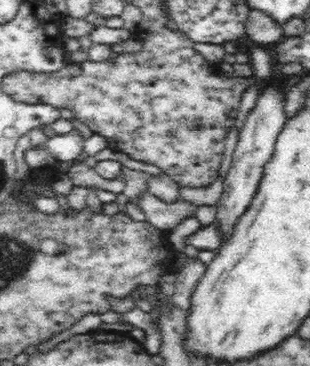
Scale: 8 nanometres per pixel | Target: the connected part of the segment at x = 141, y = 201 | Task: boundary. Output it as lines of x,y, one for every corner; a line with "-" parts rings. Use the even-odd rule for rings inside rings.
148,191
141,193
133,204
141,208
147,221
164,233
175,228
181,220
193,218
195,210
199,207
182,200
163,202

